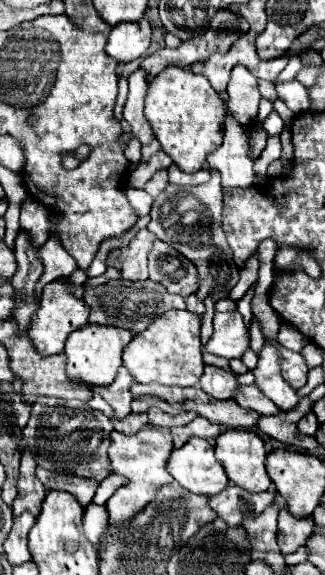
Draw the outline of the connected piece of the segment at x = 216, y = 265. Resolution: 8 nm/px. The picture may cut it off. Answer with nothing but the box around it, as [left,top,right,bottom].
[147,172,260,302]

